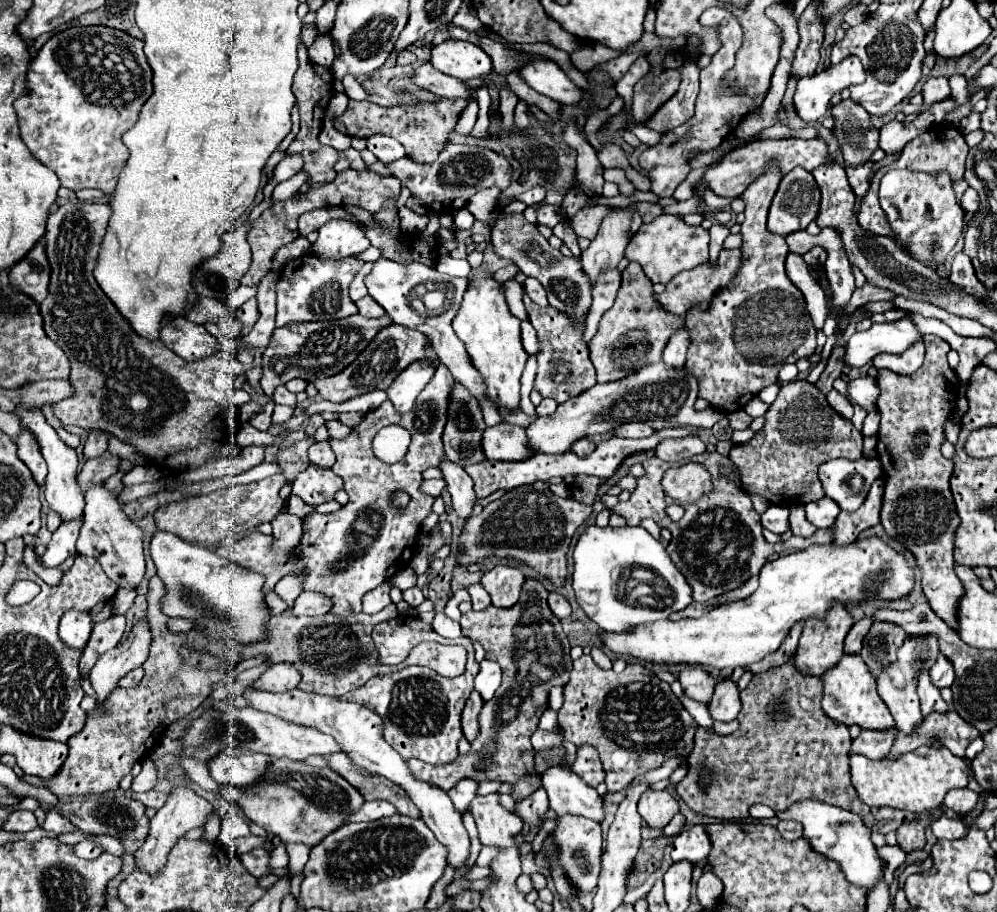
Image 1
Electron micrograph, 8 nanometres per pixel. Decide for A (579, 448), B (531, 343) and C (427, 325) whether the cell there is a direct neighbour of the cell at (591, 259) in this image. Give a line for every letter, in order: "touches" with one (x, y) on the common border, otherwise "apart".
A: apart
B: apart
C: apart

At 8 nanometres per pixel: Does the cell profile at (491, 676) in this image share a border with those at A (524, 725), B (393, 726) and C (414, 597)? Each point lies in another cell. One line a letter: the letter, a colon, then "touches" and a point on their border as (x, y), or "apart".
A: touches (500, 676)
B: touches (475, 676)
C: apart

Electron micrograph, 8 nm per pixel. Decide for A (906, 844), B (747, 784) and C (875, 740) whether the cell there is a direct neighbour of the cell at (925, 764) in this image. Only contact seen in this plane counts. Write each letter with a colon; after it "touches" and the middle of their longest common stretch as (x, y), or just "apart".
A: touches (928, 813)
B: touches (854, 786)
C: touches (867, 757)

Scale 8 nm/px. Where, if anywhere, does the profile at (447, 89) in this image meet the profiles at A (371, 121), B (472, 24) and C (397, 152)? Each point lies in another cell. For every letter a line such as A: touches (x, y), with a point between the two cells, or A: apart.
A: touches (453, 96)
B: apart
C: apart

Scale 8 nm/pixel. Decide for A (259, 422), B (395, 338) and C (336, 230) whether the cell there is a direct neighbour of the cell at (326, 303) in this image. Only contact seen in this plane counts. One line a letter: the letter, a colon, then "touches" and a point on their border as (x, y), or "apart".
A: touches (317, 320)
B: apart
C: touches (331, 260)

